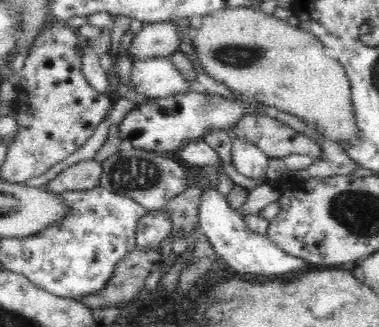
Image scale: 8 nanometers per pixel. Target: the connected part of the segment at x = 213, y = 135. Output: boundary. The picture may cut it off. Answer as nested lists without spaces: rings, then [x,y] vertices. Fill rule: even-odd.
[[[207,130],[203,133],[203,140],[219,154],[221,171],[227,174],[235,185],[240,185],[248,190],[259,185],[258,180],[239,174],[232,164],[232,137],[228,132],[225,130]]]

